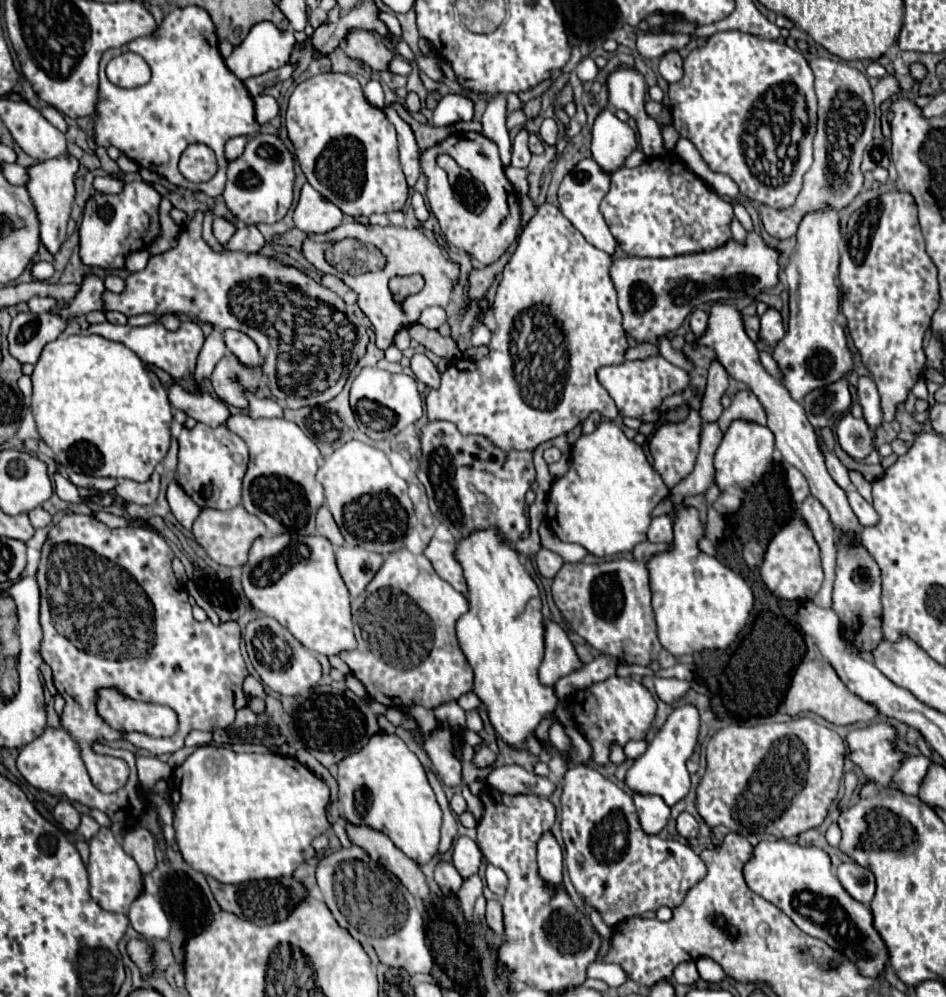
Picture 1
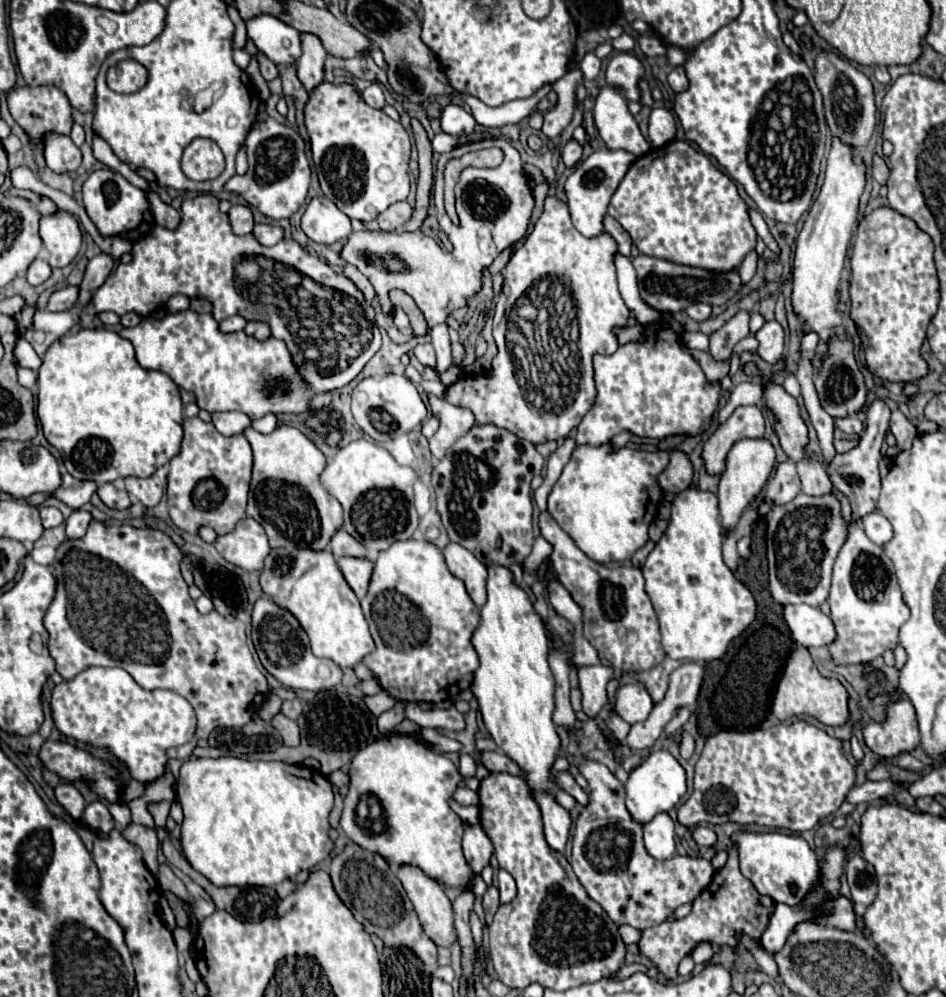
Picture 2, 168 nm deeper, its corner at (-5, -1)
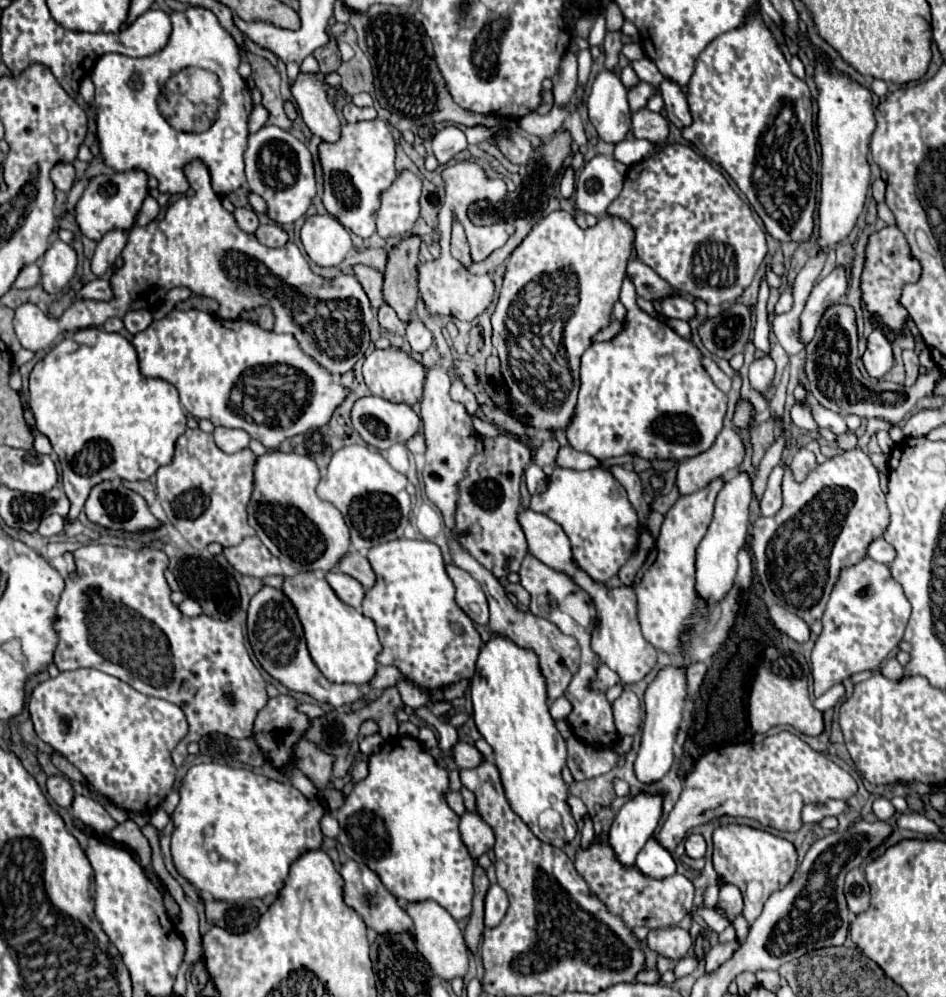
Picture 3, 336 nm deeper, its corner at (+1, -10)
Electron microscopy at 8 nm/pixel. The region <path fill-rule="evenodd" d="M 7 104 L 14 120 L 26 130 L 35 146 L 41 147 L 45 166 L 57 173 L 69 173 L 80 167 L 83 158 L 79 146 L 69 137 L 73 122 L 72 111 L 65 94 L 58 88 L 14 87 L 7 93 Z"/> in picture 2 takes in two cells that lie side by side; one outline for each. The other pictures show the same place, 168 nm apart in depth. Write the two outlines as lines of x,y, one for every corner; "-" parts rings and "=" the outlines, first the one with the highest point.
51,86
41,87
14,87
7,93
7,104
14,120
26,130
35,146
41,147
40,139
45,132
59,132
69,135
73,122
72,111
65,94
58,88
=
59,132
42,134
41,149
45,166
57,173
69,173
80,167
83,158
79,146
76,146
69,135

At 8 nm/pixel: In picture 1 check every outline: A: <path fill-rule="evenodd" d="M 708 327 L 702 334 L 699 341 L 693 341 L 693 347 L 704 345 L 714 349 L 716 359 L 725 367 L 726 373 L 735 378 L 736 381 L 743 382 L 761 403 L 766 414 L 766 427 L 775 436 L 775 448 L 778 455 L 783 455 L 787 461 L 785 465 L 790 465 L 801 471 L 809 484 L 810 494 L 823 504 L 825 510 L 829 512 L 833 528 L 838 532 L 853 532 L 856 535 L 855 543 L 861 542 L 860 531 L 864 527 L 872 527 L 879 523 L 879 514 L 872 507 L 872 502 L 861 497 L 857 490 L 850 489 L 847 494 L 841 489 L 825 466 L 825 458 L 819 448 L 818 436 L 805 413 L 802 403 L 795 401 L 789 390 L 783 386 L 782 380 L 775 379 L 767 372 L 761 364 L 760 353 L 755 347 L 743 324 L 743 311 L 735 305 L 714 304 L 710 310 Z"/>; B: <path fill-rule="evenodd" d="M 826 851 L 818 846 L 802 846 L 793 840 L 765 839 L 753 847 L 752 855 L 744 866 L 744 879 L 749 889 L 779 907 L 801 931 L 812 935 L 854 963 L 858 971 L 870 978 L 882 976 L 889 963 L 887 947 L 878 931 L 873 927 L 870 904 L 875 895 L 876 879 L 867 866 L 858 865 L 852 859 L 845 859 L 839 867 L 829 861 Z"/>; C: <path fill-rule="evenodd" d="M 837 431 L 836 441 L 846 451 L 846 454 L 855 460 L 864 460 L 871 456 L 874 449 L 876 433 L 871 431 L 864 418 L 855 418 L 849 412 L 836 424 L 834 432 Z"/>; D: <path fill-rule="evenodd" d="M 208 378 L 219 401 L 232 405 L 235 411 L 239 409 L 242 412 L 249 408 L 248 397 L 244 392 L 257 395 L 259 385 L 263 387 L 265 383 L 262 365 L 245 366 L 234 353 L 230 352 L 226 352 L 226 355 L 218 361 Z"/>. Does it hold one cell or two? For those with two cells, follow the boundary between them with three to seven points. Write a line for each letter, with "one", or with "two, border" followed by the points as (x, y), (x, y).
A: two, border (846, 494), (848, 505), (862, 527)
B: two, border (835, 867), (835, 875), (840, 884), (856, 900), (869, 906)
C: one
D: one

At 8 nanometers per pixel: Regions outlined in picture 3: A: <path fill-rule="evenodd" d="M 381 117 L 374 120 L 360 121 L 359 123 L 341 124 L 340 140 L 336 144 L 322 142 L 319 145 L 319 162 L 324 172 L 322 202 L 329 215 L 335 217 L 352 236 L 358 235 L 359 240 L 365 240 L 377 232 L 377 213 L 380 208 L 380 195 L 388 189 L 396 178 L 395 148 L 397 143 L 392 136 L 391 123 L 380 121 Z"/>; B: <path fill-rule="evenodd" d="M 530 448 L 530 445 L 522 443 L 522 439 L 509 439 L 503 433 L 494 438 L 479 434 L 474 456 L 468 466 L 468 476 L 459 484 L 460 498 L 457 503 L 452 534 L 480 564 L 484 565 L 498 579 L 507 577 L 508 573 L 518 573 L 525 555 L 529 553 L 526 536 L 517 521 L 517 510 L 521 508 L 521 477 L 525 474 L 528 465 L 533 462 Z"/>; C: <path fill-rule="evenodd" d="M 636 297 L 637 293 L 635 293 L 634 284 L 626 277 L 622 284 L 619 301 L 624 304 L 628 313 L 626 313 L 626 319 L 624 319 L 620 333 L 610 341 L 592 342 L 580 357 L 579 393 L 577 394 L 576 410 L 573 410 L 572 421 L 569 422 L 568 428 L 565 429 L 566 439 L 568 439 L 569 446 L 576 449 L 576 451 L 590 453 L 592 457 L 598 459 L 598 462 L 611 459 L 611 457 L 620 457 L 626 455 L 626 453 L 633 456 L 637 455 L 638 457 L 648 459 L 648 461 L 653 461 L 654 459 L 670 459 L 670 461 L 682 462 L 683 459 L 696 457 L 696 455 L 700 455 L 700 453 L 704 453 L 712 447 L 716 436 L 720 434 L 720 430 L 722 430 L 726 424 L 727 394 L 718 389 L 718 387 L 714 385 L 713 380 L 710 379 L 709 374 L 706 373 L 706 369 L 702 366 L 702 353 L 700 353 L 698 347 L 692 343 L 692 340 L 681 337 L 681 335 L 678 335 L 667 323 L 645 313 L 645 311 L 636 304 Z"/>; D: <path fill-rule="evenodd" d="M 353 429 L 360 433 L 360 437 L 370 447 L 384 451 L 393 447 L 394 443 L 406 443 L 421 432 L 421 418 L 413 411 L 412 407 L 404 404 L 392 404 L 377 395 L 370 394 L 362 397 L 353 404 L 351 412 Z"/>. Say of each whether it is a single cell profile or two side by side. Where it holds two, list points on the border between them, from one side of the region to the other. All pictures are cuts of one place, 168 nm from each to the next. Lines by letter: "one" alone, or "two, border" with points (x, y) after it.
A: one
B: one
C: one
D: one

